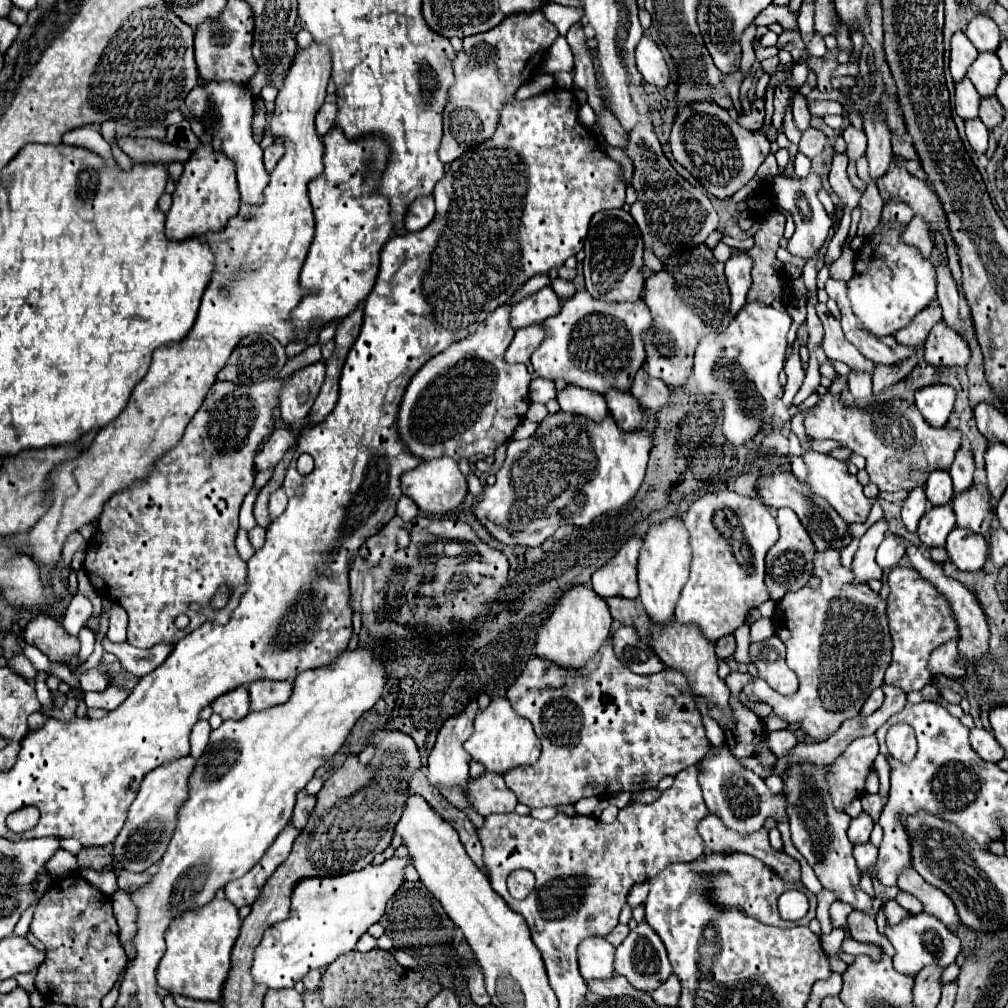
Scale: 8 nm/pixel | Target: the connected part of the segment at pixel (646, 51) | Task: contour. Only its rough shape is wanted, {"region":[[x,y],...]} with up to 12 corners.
{"region":[[649,37],[637,45],[643,79],[665,89],[671,73],[661,49]]}

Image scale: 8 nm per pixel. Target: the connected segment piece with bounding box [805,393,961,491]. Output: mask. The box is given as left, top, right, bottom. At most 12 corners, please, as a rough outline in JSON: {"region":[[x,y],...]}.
{"region":[[825,393],[809,439],[863,455],[881,491],[949,469],[959,429],[905,399],[865,411]]}

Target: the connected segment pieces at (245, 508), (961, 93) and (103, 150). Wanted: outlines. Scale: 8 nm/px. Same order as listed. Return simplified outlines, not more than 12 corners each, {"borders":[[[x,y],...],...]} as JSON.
{"borders":[[[253,486],[242,503],[239,523],[247,531],[257,525],[253,517],[256,489]],[[963,77],[955,83],[955,111],[961,119],[979,115],[979,93]],[[95,127],[63,135],[65,145],[85,147],[115,165],[111,145]]]}

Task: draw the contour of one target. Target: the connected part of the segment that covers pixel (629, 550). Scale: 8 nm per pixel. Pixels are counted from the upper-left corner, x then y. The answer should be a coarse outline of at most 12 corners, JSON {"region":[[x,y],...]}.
{"region":[[643,539],[629,541],[593,573],[601,597],[639,595],[637,557]]}

